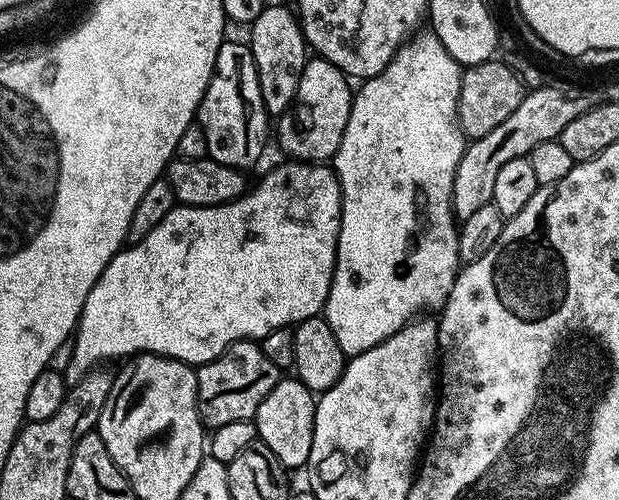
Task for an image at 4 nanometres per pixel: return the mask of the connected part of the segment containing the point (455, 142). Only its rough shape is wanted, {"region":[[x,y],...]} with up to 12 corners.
{"region":[[408,38],[354,92],[323,306],[344,355],[442,308],[464,68]]}

